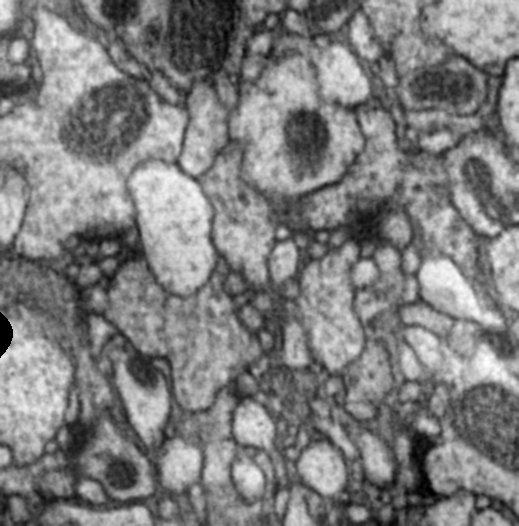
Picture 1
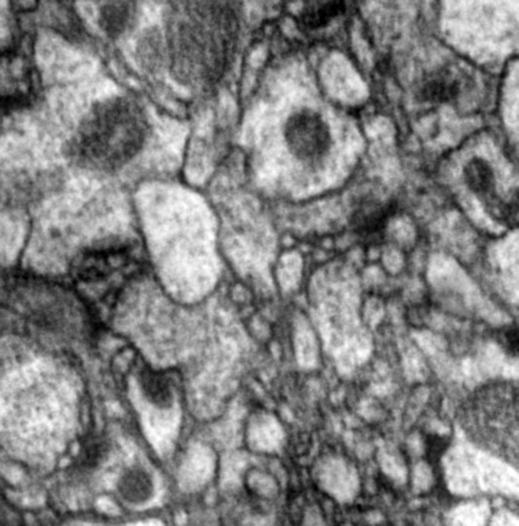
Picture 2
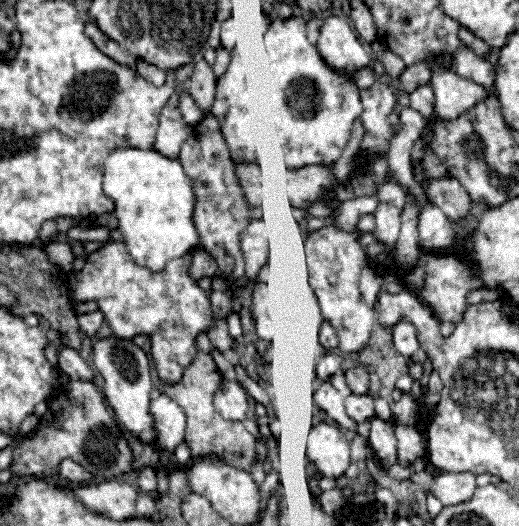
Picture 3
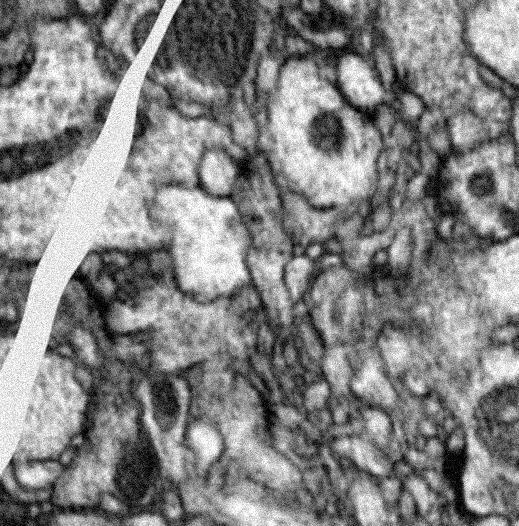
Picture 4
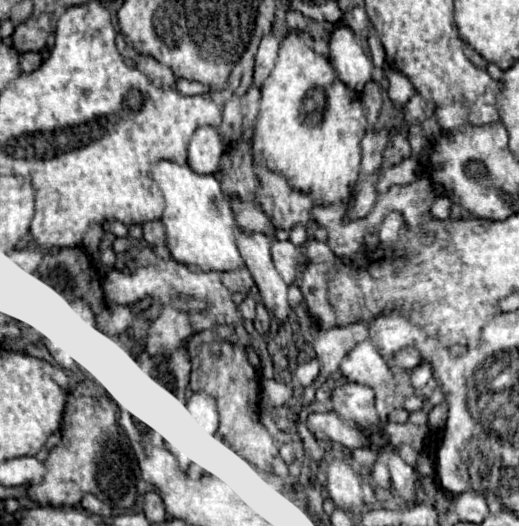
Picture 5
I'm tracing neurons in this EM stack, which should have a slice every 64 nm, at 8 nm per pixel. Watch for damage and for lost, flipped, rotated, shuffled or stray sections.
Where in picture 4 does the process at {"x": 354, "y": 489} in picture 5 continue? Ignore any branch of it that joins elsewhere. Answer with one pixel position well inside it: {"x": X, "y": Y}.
{"x": 370, "y": 510}

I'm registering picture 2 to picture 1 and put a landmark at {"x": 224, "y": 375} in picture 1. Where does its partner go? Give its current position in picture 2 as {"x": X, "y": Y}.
{"x": 235, "y": 384}

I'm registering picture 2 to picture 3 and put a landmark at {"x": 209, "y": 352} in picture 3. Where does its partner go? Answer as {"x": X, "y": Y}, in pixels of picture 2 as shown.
{"x": 248, "y": 383}

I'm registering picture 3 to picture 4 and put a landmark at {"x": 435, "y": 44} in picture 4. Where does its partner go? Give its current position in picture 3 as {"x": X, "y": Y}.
{"x": 414, "y": 6}

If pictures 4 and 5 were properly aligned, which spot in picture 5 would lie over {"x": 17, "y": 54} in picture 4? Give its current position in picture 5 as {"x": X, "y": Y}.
{"x": 37, "y": 41}

